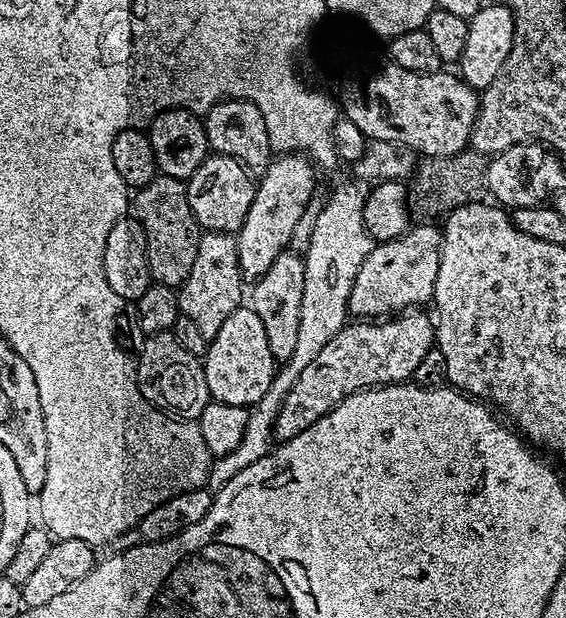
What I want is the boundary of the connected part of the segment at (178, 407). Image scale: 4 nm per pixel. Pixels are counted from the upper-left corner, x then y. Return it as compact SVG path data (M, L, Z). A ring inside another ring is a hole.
M172 332L168 334L151 334L144 341L145 343L141 346L141 355L136 355L135 358L137 387L140 388L141 395L152 406L157 407L158 410L164 410L166 414L172 417L182 420L197 420L211 401L202 359L195 357L191 352L187 352L187 349L179 344Z

